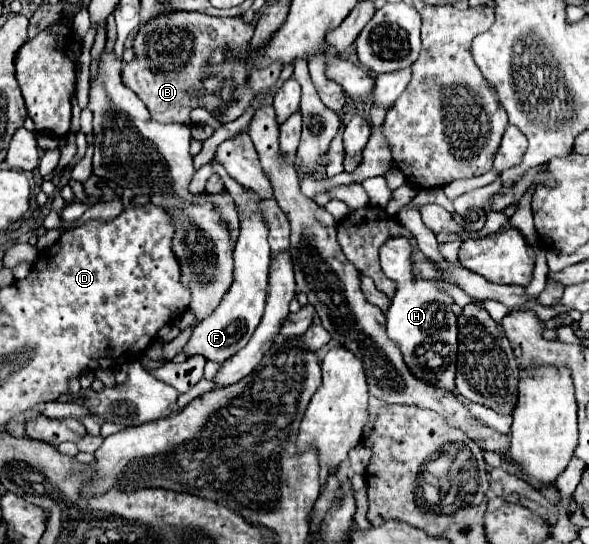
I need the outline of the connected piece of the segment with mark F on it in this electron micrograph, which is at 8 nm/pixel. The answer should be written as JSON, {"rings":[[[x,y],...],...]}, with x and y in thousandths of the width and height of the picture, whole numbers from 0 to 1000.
{"rings":[[[363,298],[362,309],[363,318],[375,327],[384,353],[390,353],[390,360],[401,368],[401,379],[407,390],[407,438],[397,460],[397,504],[394,504],[397,518],[390,533],[380,540],[370,566],[329,603],[319,632],[312,636],[312,651],[316,658],[340,651],[360,665],[380,665],[421,632],[424,618],[431,614],[435,599],[445,588],[448,555],[452,555],[452,526],[455,526],[458,452],[455,452],[452,412],[438,390],[438,375],[441,375],[438,357],[404,338],[372,300]]]}

